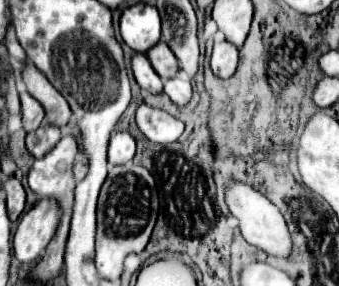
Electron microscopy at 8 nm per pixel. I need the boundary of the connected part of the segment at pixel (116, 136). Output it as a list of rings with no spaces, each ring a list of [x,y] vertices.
[[[113,132],[109,140],[109,164],[127,164],[135,156],[135,138],[129,132]]]

